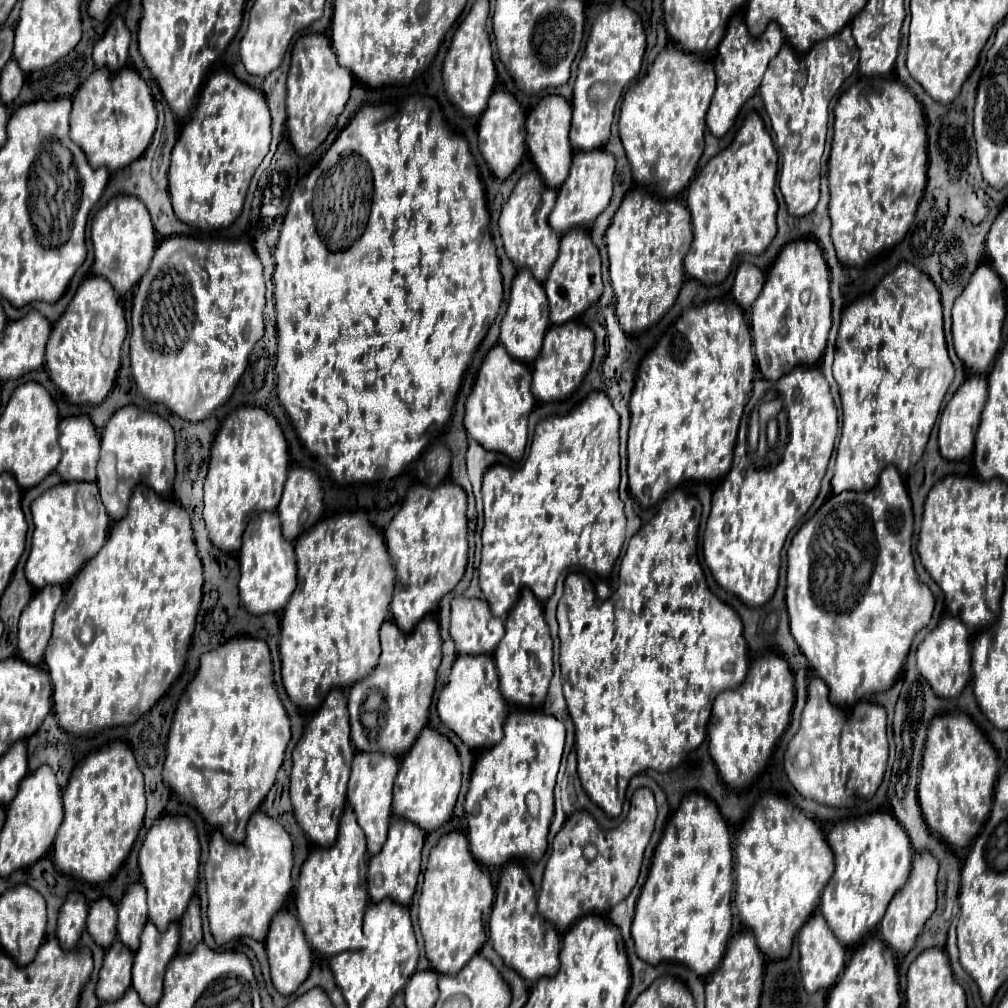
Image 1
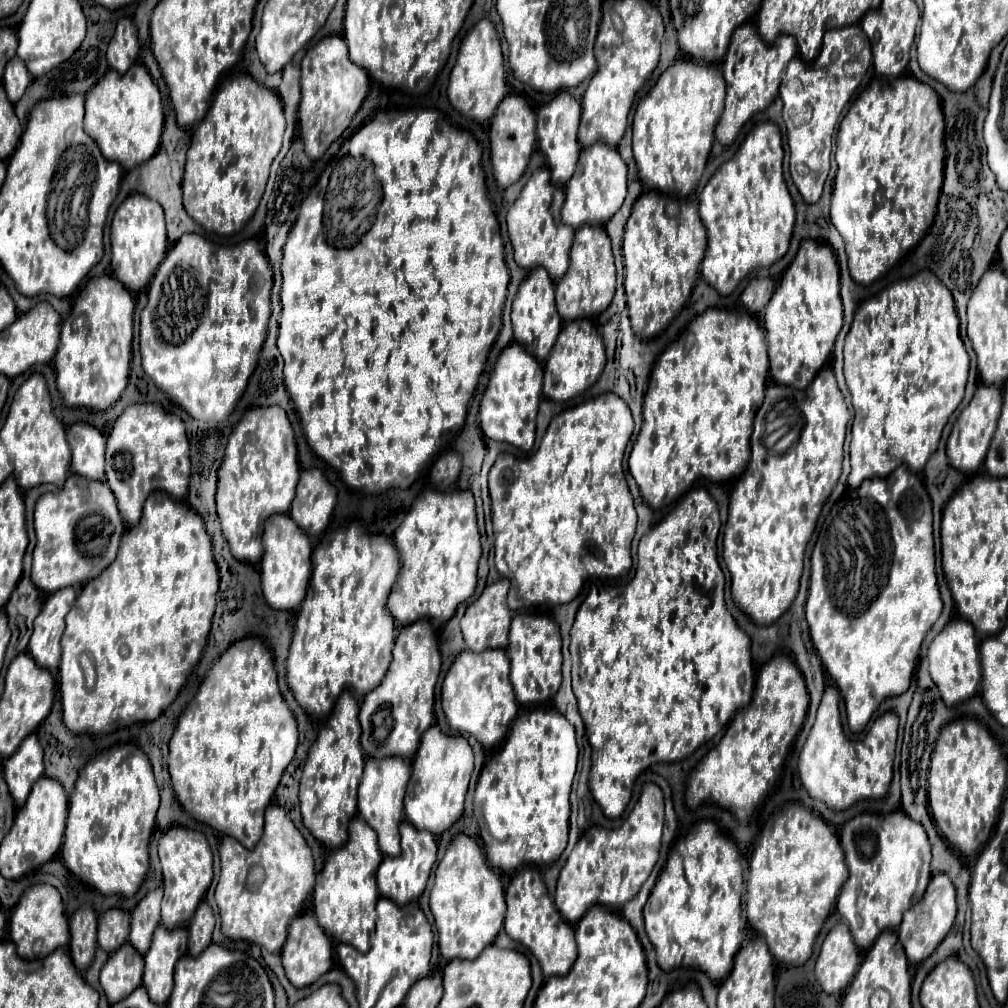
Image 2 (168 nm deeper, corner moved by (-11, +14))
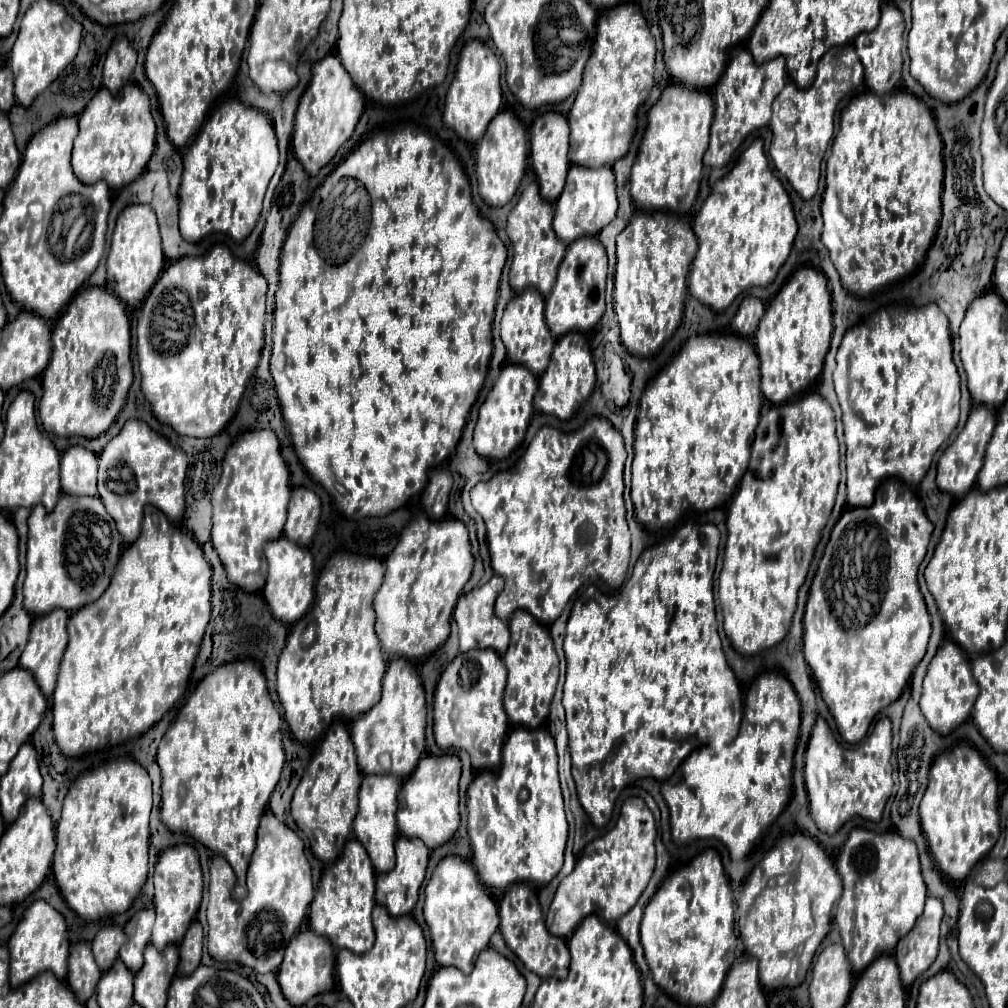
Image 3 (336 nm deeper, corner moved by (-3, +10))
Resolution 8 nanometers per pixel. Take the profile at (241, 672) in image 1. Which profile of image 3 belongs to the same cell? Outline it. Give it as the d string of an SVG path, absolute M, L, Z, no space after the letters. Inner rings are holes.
M233 660L215 668L197 684L159 744L157 762L163 774L163 824L171 832L189 832L211 852L223 854L239 876L239 886L243 886L247 864L255 850L259 818L267 808L267 800L279 782L285 762L281 738L281 716L269 698L261 668L253 660Z

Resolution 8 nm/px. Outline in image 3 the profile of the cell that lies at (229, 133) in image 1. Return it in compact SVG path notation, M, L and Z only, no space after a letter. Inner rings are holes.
M237 98L221 102L183 156L183 194L179 188L183 238L199 242L207 234L223 232L237 242L245 240L261 214L263 196L277 162L277 136L267 114Z

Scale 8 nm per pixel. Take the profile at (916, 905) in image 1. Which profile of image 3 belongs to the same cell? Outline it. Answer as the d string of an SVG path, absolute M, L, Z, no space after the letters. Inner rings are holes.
M927 896L925 910L917 918L913 930L905 934L895 946L895 958L903 984L911 984L923 974L939 952L939 924L943 918L943 904L937 896Z

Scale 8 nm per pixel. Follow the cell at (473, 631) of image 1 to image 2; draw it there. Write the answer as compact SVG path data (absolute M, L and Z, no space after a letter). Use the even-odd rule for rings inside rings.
M503 578L503 580L487 586L483 590L483 594L473 604L469 604L467 612L461 618L461 632L463 632L463 638L465 638L465 644L469 650L483 652L487 648L507 648L509 626L511 626L511 618L513 618L513 612L507 606L507 592L509 592L509 580Z

